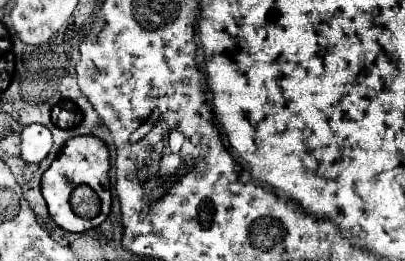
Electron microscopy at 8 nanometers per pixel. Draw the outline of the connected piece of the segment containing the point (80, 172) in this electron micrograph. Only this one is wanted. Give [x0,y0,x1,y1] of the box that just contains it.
[41,135,111,233]

